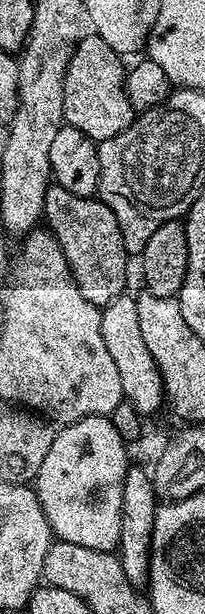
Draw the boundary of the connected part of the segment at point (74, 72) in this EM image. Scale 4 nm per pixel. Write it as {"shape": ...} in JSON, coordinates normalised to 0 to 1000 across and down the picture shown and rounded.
{"shape":[[[420,55],[356,75],[346,101],[307,134],[312,200],[488,231],[620,212],[659,194],[639,166],[610,151],[610,119],[595,93],[502,62]]]}

